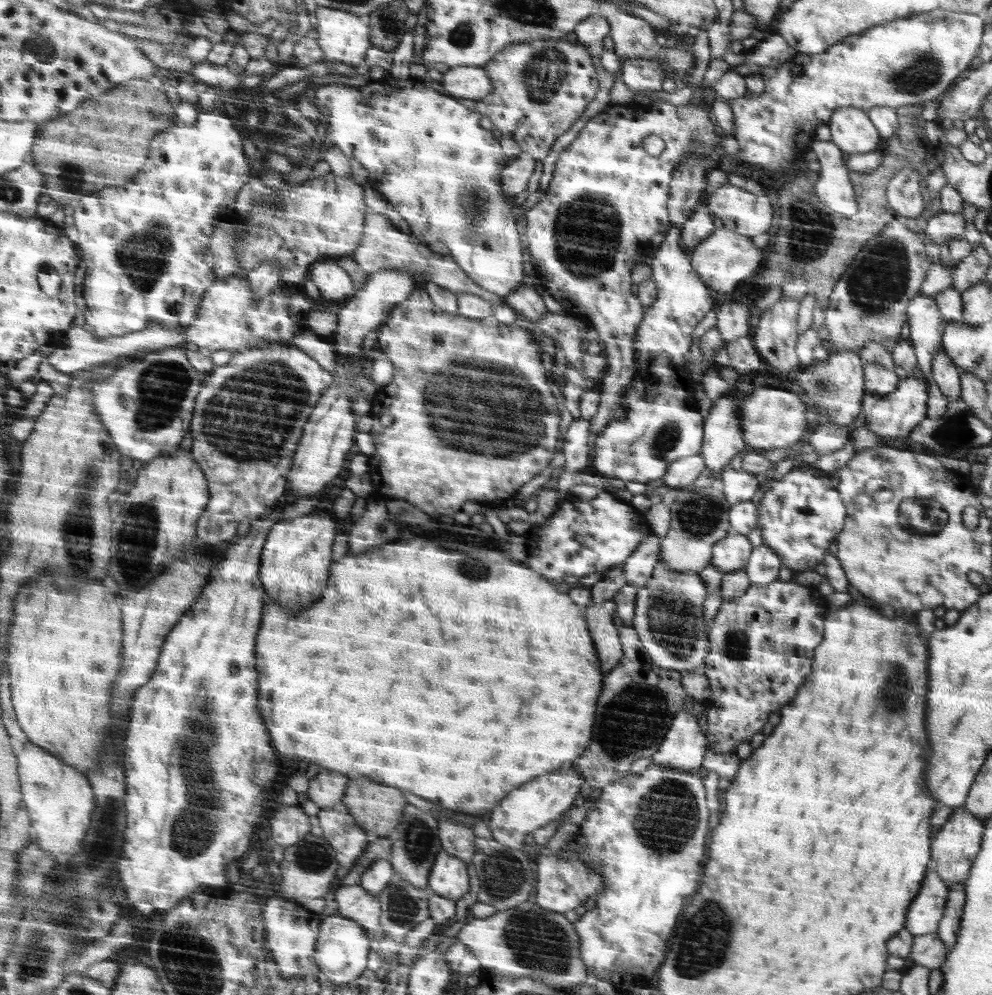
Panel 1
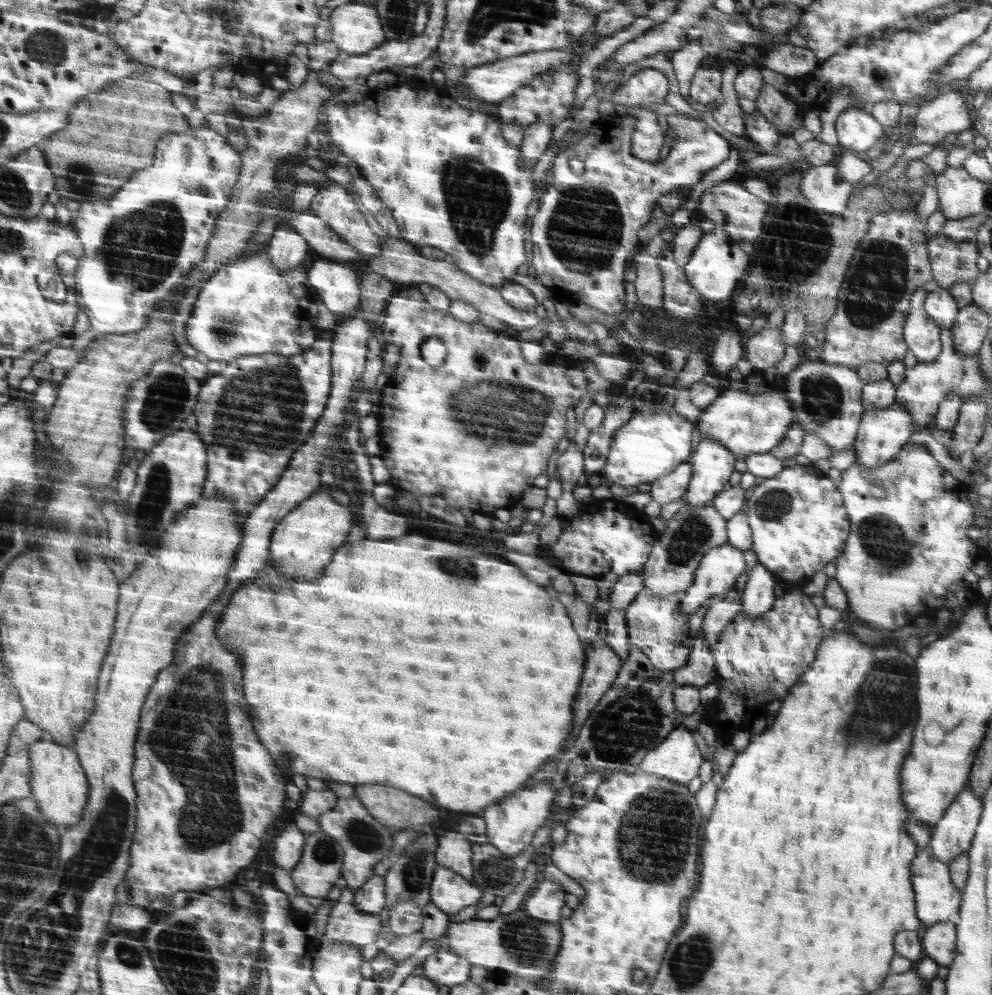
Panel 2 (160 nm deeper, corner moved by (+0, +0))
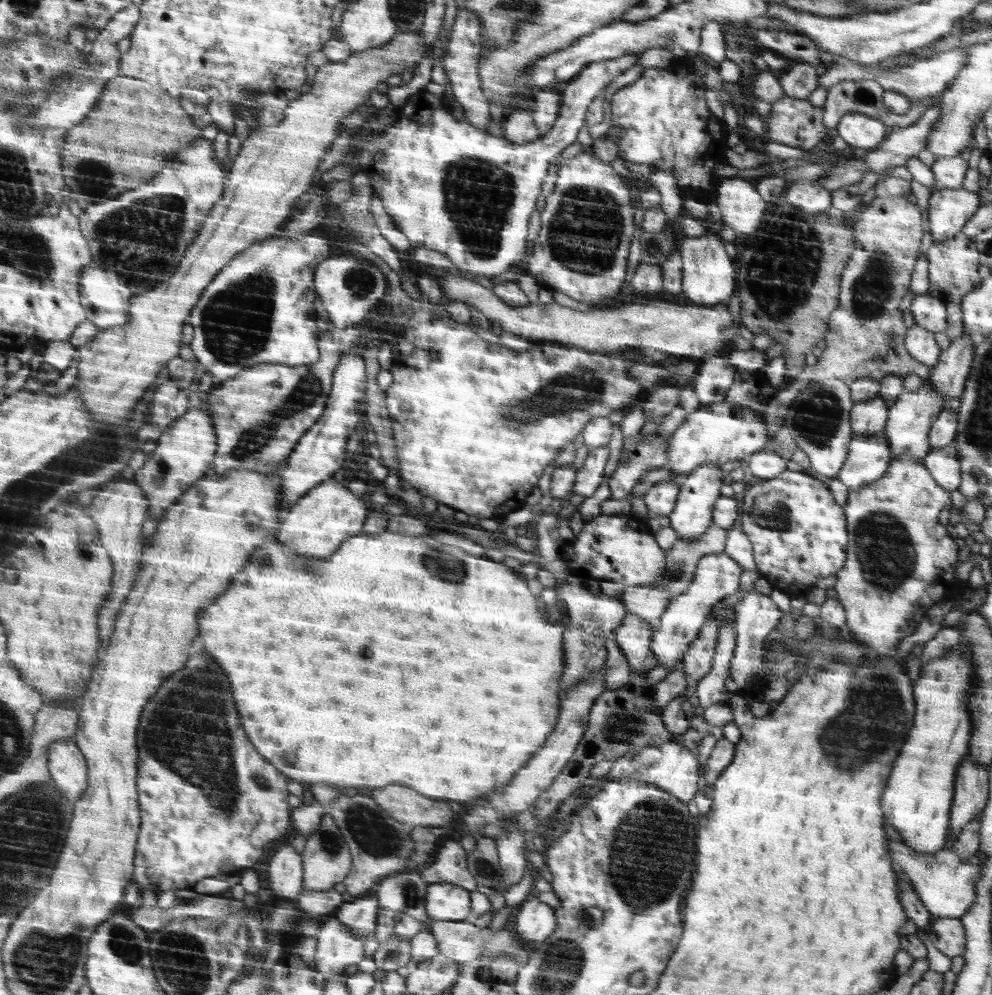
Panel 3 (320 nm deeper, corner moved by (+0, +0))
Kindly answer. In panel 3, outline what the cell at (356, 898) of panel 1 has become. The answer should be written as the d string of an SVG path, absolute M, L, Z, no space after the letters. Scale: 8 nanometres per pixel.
M336 916L320 926L317 940L315 962L318 972L325 978L340 976L343 970L353 970L364 957L365 939L353 936L352 928L342 924Z

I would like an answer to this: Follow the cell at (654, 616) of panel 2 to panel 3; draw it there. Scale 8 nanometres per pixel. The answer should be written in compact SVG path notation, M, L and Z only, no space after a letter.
M627 614L622 625L613 632L613 638L630 663L631 673L650 672L659 666L657 654L651 649L655 630L650 622L638 614Z

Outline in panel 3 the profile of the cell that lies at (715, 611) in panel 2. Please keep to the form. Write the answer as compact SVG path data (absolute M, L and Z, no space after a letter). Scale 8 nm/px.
M709 616L700 635L685 652L681 666L686 673L689 686L695 686L710 671L719 638L719 630L720 625L718 625L716 617Z

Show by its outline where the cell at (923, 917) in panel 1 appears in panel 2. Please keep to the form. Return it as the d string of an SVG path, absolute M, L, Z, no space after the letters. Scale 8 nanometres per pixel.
M924 849L920 850L918 856L914 858L911 872L913 872L913 891L916 896L917 917L921 921L923 930L934 923L945 923L955 919L961 910L964 897L961 890L952 884L948 865L938 860L938 857L935 857L929 849Z

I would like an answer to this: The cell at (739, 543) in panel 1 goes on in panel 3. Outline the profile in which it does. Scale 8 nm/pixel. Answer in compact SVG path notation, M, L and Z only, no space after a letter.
M724 551L706 555L700 560L696 576L689 584L689 591L672 600L660 619L660 626L655 630L650 647L657 654L659 666L669 667L668 671L670 668L675 671L681 666L680 661L683 661L685 652L700 635L714 606L722 602L724 597L739 591L740 574L742 574L741 565Z

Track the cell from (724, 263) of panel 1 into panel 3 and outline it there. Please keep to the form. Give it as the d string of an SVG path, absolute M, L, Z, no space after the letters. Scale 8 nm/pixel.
M713 232L695 238L682 237L677 244L677 249L682 255L682 280L681 292L690 302L706 306L718 304L724 298L732 296L736 288L736 268L730 256L724 252L722 240Z

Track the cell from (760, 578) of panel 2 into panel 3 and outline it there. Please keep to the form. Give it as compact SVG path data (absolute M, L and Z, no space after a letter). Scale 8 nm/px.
M754 590L744 594L742 600L735 606L735 610L737 647L734 649L734 656L730 666L730 677L725 680L725 687L731 695L734 693L742 694L742 692L746 692L749 683L754 682L753 678L758 675L760 665L762 665L764 640L770 634L774 633L774 628L780 623L783 614L770 596L764 596Z

